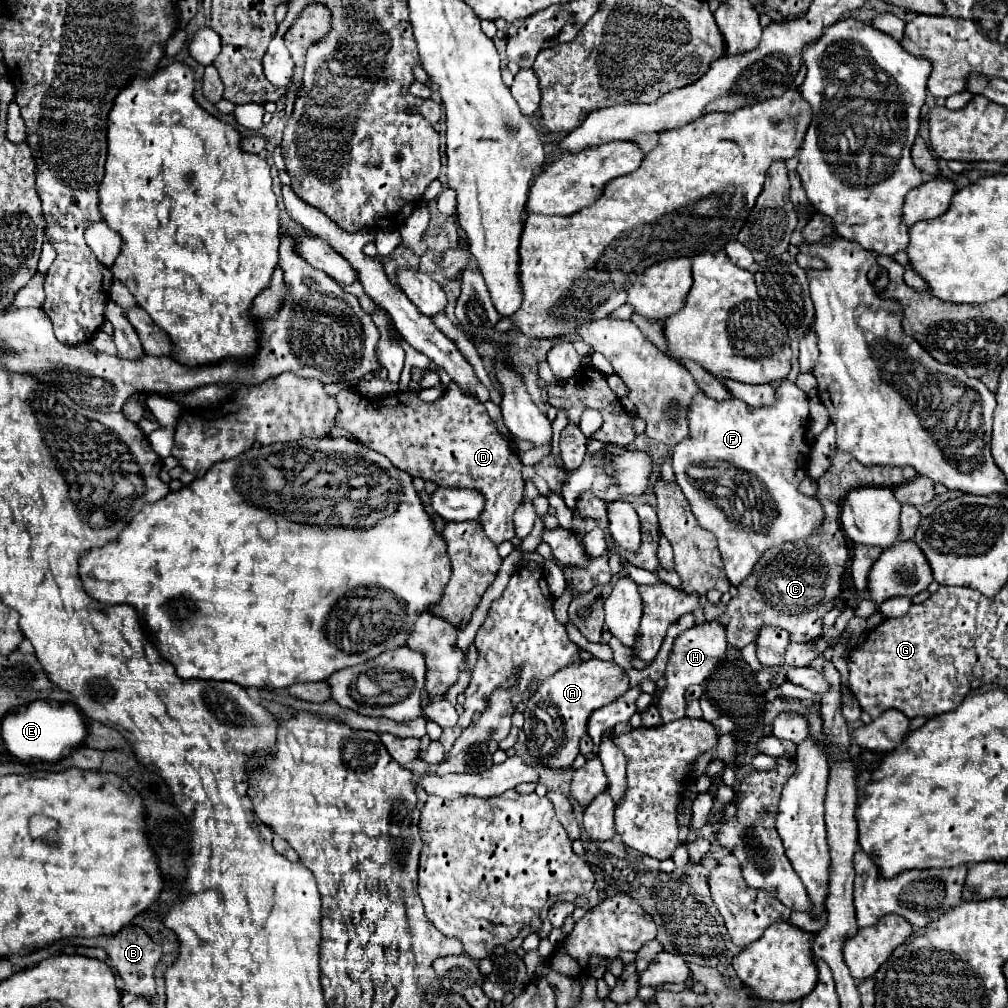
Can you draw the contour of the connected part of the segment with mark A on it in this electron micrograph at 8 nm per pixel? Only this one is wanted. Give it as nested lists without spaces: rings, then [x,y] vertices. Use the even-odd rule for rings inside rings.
[[[591,657],[583,663],[579,661],[569,667],[561,667],[555,675],[551,675],[537,687],[537,693],[529,697],[525,707],[523,731],[527,733],[527,747],[531,757],[551,769],[571,767],[573,759],[579,753],[579,739],[587,733],[585,721],[589,719],[589,715],[623,695],[627,689],[627,673],[613,661]]]

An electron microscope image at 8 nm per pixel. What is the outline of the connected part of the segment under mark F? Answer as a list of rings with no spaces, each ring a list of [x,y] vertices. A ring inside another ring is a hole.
[[[783,381],[775,389],[775,403],[769,407],[749,407],[747,403],[731,397],[731,399],[711,399],[703,393],[695,393],[691,397],[689,407],[689,435],[681,443],[677,443],[673,451],[673,469],[679,487],[683,489],[691,511],[699,525],[711,533],[715,533],[719,541],[719,553],[723,559],[725,573],[731,585],[747,579],[757,563],[757,559],[765,553],[765,549],[797,541],[809,537],[823,519],[823,507],[815,497],[805,497],[799,493],[799,483],[807,477],[805,461],[809,459],[809,445],[805,441],[805,429],[809,421],[809,397],[793,383]],[[741,471],[741,483],[737,483],[735,473]]]

